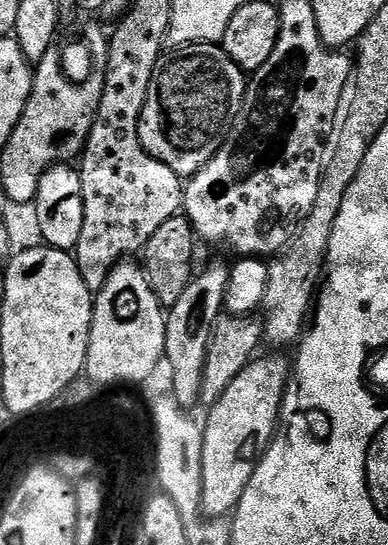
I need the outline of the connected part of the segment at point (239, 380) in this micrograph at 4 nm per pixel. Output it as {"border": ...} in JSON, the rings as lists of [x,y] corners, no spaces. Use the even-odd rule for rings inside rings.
{"border":[[[262,357],[253,359],[207,410],[208,422],[202,425],[202,508],[207,518],[228,517],[235,510],[254,475],[257,461],[264,456],[278,428],[280,406],[284,404],[284,391],[290,381],[290,361],[284,357]]]}

